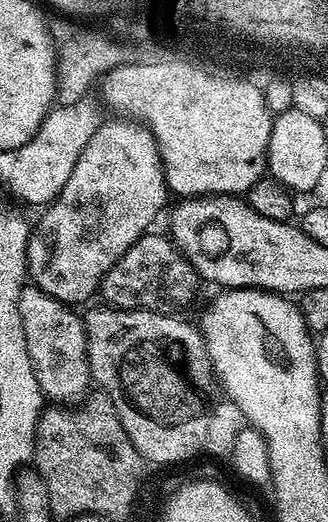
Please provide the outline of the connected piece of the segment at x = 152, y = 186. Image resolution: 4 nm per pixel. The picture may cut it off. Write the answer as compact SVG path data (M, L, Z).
M111 118L105 119L101 123L100 128L90 138L90 142L86 143L86 148L82 150L82 154L78 157L78 162L74 165L74 170L70 173L61 193L58 194L56 200L47 205L40 213L40 221L35 221L34 227L28 234L28 275L31 283L36 285L53 298L60 300L64 304L71 306L79 306L83 300L88 300L93 295L97 295L98 289L105 274L110 270L110 266L114 266L114 262L118 262L118 258L122 258L122 254L126 254L126 250L130 250L130 246L134 246L134 242L138 242L140 237L149 231L148 228L156 220L156 215L164 208L164 203L170 200L168 183L164 180L164 168L160 164L160 155L156 149L156 139L152 137L152 132L143 123L129 120L127 118Z

